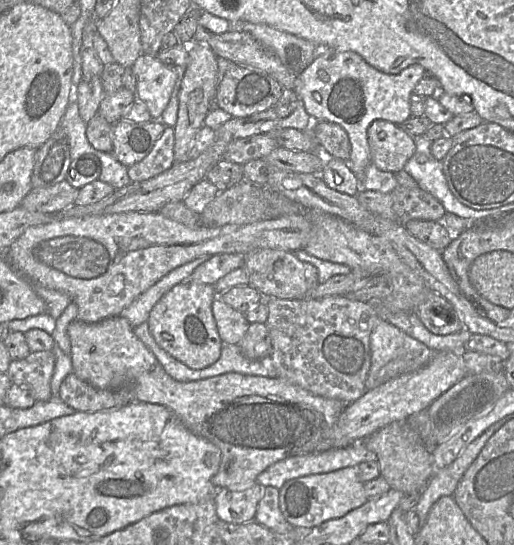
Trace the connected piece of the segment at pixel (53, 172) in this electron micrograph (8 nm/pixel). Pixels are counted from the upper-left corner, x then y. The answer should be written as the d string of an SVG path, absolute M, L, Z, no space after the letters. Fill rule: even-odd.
M58 127L36 151L32 188L47 188L66 180L71 161L68 135Z

